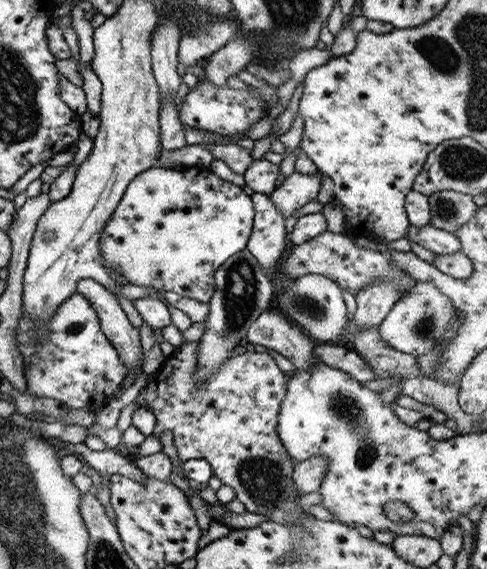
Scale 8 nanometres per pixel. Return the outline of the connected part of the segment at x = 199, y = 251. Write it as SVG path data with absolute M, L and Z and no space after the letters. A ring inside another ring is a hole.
M196 165L176 167L165 169L163 167L157 168L155 166L140 172L129 181L129 184L125 187L122 197L117 202L117 206L113 209L111 216L105 221L105 226L99 235L99 251L101 251L100 257L102 258L102 264L104 268L108 270L116 270L121 274L123 280L126 280L127 287L133 286L151 286L156 291L174 292L179 296L185 298L191 298L197 302L209 302L211 295L214 291L214 278L213 273L218 266L221 266L222 262L225 262L229 257L241 254L243 249L246 249L248 238L252 229L252 218L254 215L254 208L250 196L247 195L241 187L234 183L222 180L217 177L207 167L200 167Z

